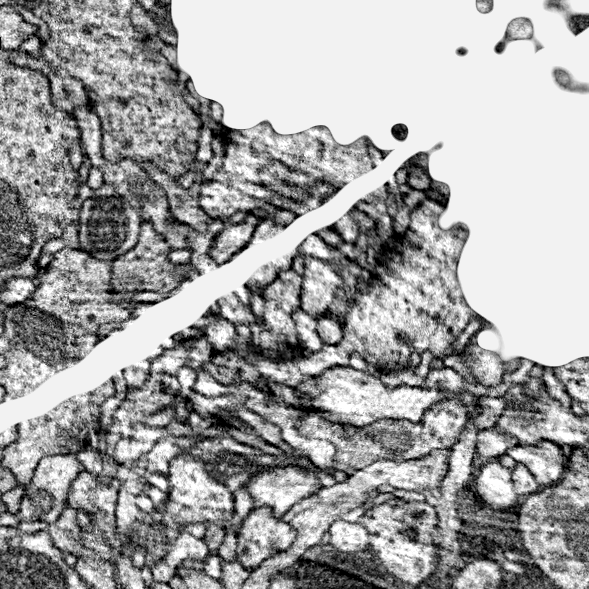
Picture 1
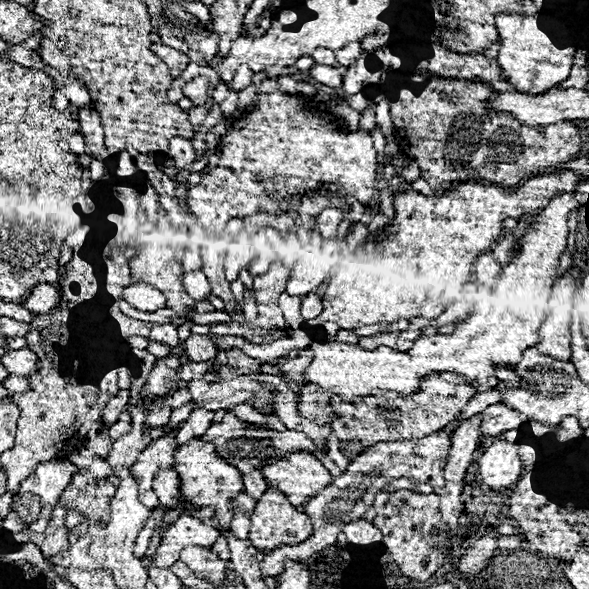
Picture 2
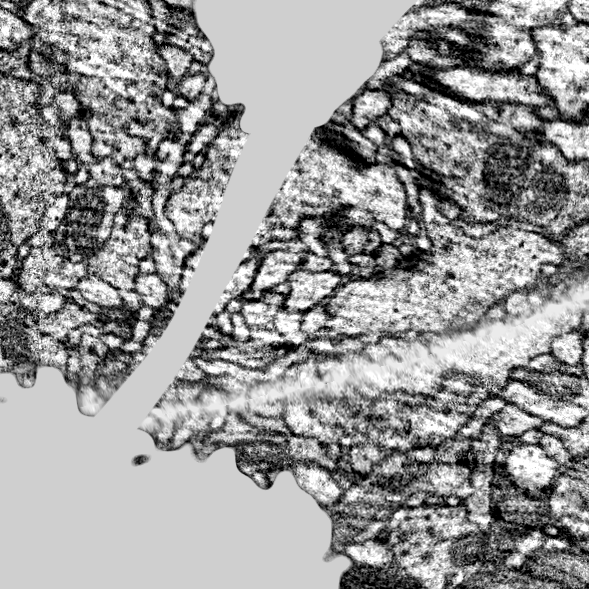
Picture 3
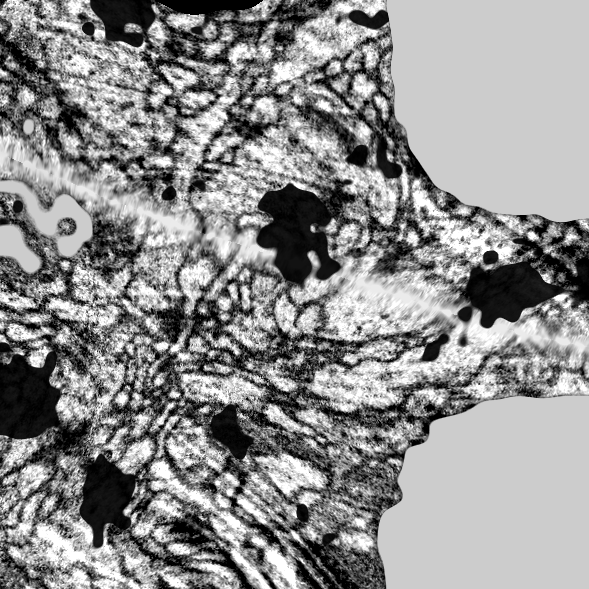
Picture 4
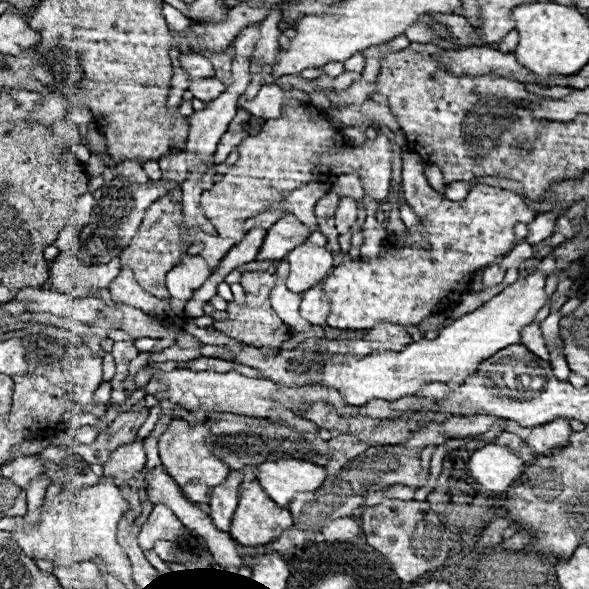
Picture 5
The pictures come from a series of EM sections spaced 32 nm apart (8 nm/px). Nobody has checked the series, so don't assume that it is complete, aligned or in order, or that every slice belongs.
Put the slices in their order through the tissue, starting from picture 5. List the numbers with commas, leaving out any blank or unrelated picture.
5, 4, 3, 2, 1

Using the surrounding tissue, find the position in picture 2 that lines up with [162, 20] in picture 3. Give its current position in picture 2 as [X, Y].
[159, 20]

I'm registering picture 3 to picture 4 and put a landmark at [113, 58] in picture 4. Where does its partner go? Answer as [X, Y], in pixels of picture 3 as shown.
[126, 51]

